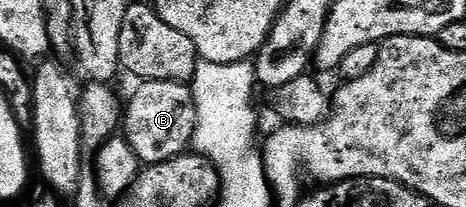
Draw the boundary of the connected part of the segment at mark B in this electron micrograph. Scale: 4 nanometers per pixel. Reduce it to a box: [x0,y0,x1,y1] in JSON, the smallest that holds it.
[122,80,196,164]

